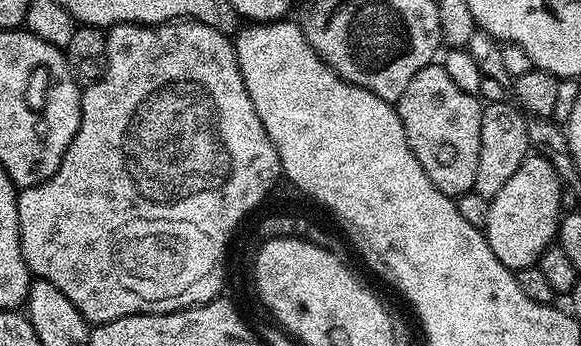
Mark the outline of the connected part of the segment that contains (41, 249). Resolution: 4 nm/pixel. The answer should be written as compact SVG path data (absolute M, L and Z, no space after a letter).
M175 20L167 24L115 24L108 29L105 41L107 42L107 66L105 73L97 80L92 81L81 94L81 121L79 130L67 146L67 154L63 154L63 162L59 162L59 170L49 180L36 184L30 188L22 188L17 194L17 213L19 214L19 238L21 239L21 253L25 259L25 265L29 267L30 273L38 280L51 282L55 290L63 290L65 297L79 309L90 325L96 326L106 324L112 320L118 320L124 316L143 316L156 314L158 312L180 312L183 308L194 308L196 304L205 304L208 300L218 299L222 295L221 287L225 284L225 247L237 228L237 223L248 214L252 208L261 204L261 199L277 184L277 176L282 175L279 154L267 138L267 130L263 130L263 122L259 122L259 114L255 114L255 106L251 106L251 94L247 94L247 86L243 86L243 74L239 70L237 61L237 50L234 41L228 35L211 26L207 26L198 20Z

